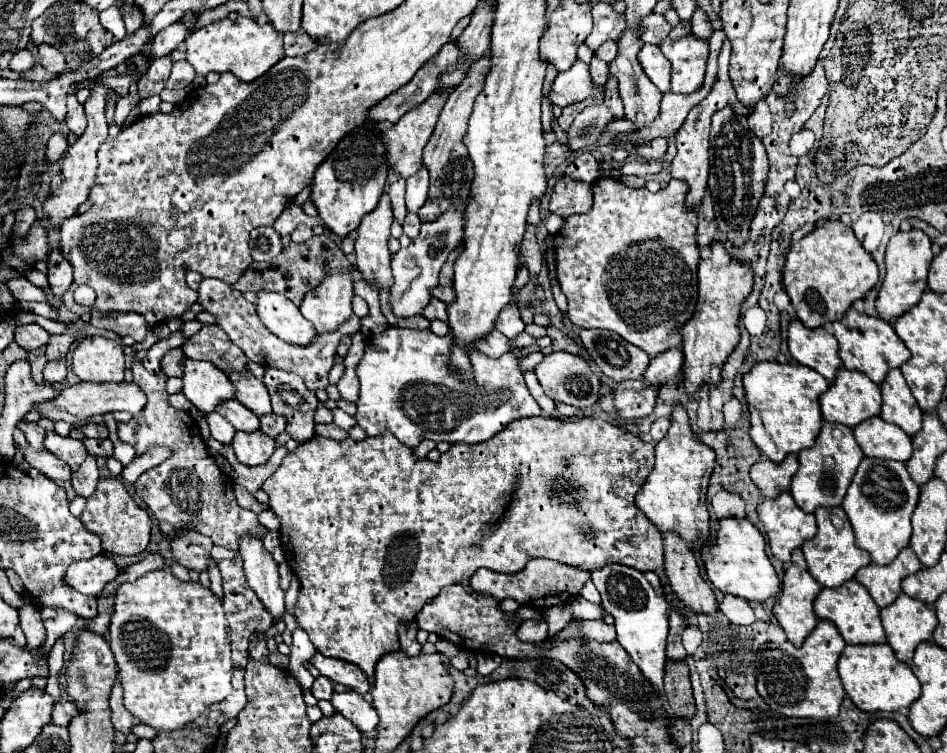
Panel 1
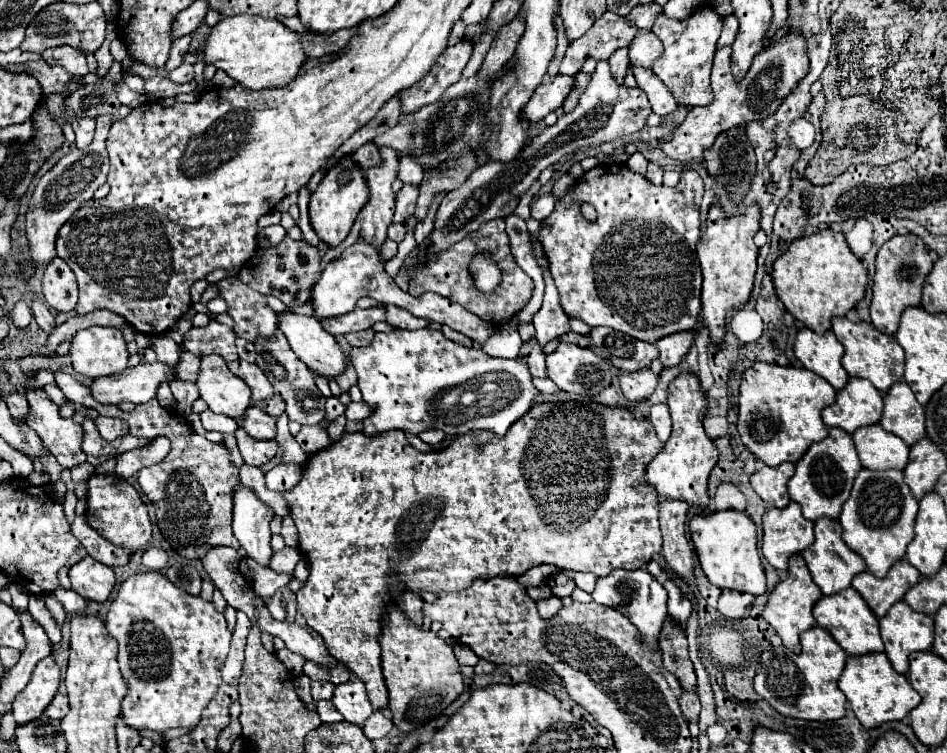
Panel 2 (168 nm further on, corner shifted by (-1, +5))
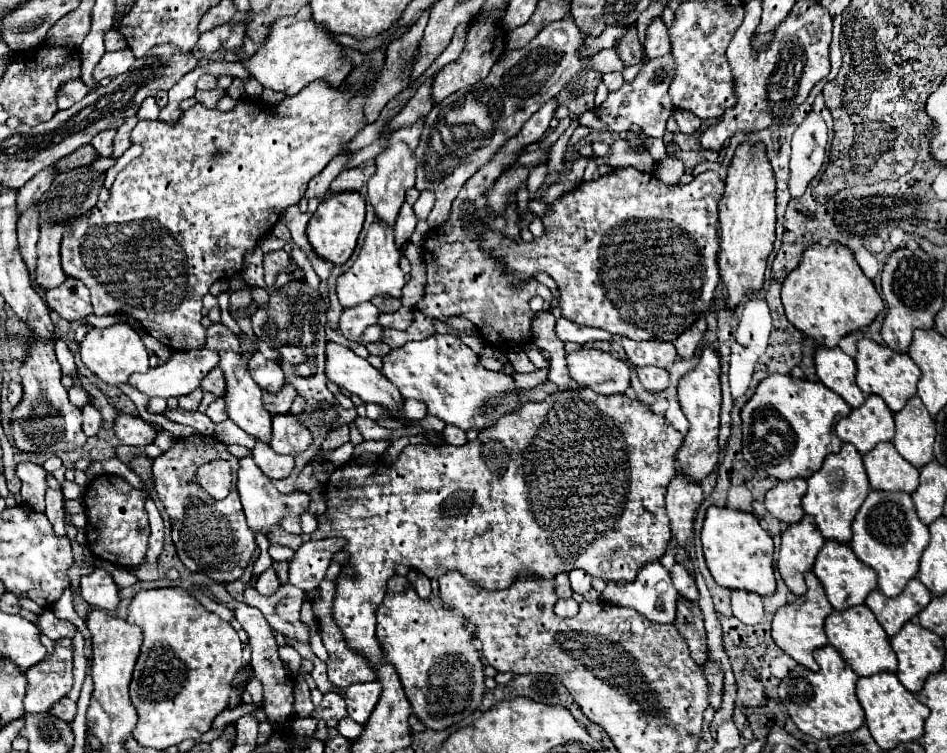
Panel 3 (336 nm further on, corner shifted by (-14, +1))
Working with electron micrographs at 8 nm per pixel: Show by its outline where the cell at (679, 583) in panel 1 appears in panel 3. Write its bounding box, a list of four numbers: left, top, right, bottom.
[667,473,703,545]

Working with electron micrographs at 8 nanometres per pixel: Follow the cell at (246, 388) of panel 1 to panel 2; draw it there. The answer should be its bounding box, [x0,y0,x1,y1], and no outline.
[228,359,272,403]

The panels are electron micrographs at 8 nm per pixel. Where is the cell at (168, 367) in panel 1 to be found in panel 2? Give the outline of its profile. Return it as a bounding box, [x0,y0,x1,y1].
[176,351,200,381]

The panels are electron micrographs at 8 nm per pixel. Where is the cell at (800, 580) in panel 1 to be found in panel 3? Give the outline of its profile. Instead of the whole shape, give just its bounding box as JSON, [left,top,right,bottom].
[771,571,833,671]

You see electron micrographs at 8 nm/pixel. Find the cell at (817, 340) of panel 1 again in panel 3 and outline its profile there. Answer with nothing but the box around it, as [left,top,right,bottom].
[815,347,865,409]

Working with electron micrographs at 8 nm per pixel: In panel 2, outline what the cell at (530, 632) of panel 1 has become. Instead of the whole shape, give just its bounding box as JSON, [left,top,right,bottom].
[536,595,562,619]

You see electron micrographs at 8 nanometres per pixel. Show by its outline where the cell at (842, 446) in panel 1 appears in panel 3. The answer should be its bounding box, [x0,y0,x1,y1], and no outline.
[801,445,871,543]

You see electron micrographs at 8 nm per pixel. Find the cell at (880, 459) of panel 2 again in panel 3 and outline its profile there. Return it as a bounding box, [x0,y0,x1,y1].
[863,443,919,493]

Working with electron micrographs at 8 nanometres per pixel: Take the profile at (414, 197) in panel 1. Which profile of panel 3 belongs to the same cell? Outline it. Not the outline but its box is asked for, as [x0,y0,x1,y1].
[393,203,417,247]

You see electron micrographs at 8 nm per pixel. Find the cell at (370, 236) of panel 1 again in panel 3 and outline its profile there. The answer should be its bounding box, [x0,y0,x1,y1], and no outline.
[367,117,425,225]

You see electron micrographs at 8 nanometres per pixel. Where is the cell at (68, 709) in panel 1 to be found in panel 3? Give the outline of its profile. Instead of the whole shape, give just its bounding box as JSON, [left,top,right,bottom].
[51,697,77,723]

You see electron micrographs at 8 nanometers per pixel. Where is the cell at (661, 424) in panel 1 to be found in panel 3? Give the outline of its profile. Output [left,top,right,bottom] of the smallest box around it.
[665,397,689,435]

